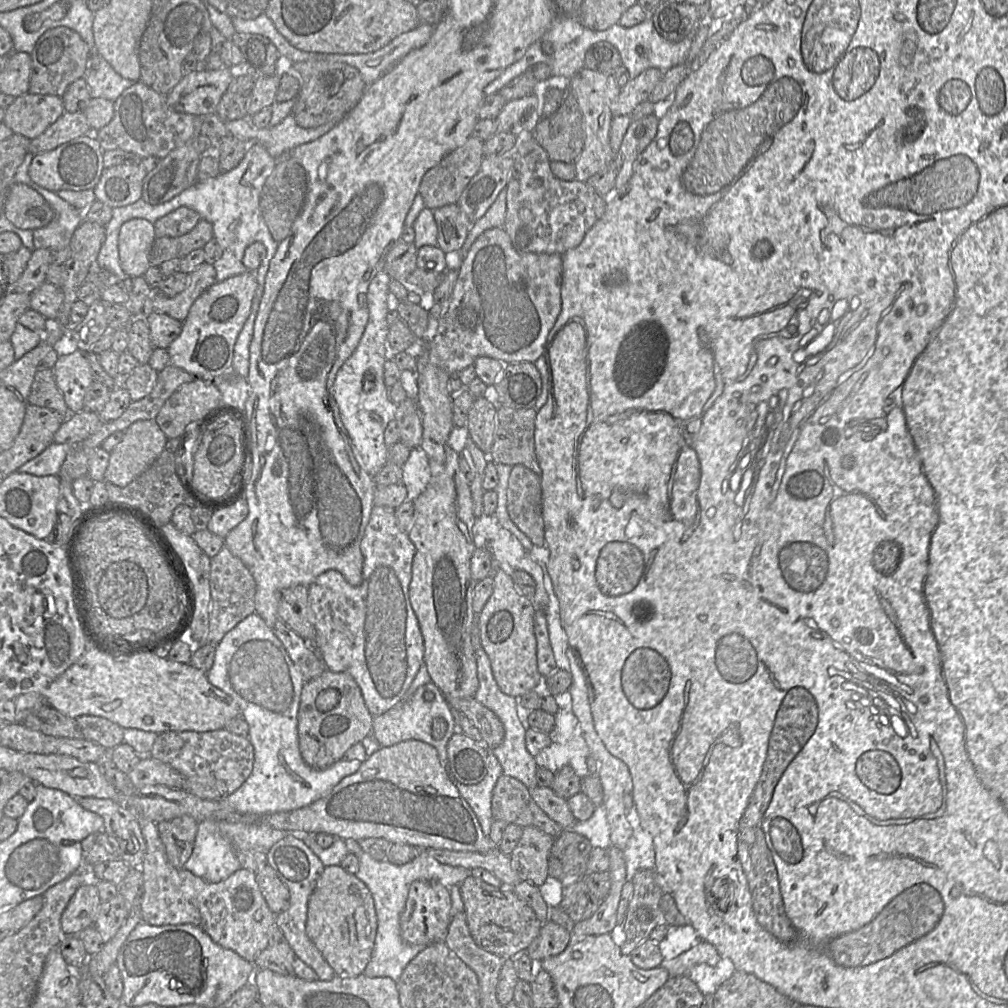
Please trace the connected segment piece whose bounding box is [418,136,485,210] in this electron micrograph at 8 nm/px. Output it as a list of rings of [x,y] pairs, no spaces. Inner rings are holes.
[[[470,136],[466,143],[445,155],[437,165],[424,174],[418,194],[423,198],[427,208],[434,210],[457,202],[465,187],[480,169],[485,156],[483,147],[484,141]]]

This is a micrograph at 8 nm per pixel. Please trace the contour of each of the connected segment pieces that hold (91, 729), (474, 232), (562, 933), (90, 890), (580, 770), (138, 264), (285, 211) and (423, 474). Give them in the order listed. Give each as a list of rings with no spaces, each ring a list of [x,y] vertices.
[[[79,716],[75,720],[83,739],[99,744],[109,752],[123,743],[124,729],[105,718]]]
[[[505,187],[485,214],[473,223],[463,246],[458,250],[461,260],[483,232],[491,228],[504,228],[507,207],[506,196],[507,190]]]
[[[547,921],[539,935],[526,950],[528,956],[540,963],[542,960],[562,953],[571,941],[572,934],[564,927]]]
[[[83,884],[78,887],[61,916],[61,927],[66,935],[77,935],[93,926],[101,905],[97,887]]]
[[[566,691],[553,697],[559,709],[554,715],[554,729],[548,734],[551,744],[535,757],[536,763],[553,774],[569,766],[580,779],[583,779],[590,775],[586,764],[590,749],[582,736],[579,721],[572,711],[570,693]]]
[[[135,218],[125,222],[118,235],[119,262],[129,278],[143,277],[151,266],[148,255],[155,240],[151,222]]]
[[[289,156],[279,157],[259,196],[261,214],[272,238],[277,243],[290,235],[292,225],[304,207],[307,190],[308,177],[301,164]]]
[[[420,446],[411,449],[408,459],[402,464],[402,483],[407,489],[407,499],[413,501],[427,487],[431,479],[427,454]]]

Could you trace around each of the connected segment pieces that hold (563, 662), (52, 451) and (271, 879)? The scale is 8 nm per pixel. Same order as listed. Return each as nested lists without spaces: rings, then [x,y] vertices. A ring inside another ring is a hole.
[[[554,594],[548,595],[549,603],[545,609],[546,622],[548,627],[548,635],[557,670],[567,671],[567,650],[568,638],[563,629],[560,617],[560,610],[557,597]]]
[[[52,443],[37,457],[21,466],[17,472],[37,477],[59,476],[61,466],[71,448],[69,444]]]
[[[270,865],[256,873],[256,881],[272,913],[278,915],[288,908],[290,892]]]

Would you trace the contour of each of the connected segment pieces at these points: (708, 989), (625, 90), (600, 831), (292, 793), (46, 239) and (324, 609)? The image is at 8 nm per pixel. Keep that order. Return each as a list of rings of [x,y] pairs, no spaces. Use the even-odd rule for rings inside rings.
[[[721,958],[716,966],[698,964],[688,971],[689,977],[698,986],[704,997],[716,992],[718,987],[727,981],[736,969],[729,958]]]
[[[650,68],[631,79],[620,90],[618,98],[611,105],[613,116],[631,115],[638,104],[648,101],[649,95],[661,80],[664,72]]]
[[[603,805],[595,808],[592,816],[586,821],[578,821],[567,827],[564,831],[580,834],[586,837],[593,848],[607,850],[612,844],[610,840],[610,827]]]
[[[257,613],[238,623],[218,643],[207,678],[239,705],[241,716],[248,723],[248,739],[254,749],[254,765],[250,776],[239,789],[224,799],[236,812],[245,816],[263,817],[307,807],[326,796],[344,777],[354,774],[360,768],[361,761],[342,759],[325,770],[316,770],[303,760],[298,741],[298,711],[305,680],[273,629]]]
[[[39,185],[38,193],[44,197],[54,211],[54,218],[46,227],[33,230],[35,250],[59,251],[69,248],[73,233],[83,221],[82,212],[76,210],[54,192]]]
[[[374,506],[371,511],[370,520],[366,526],[363,538],[360,543],[361,553],[363,555],[362,566],[362,582],[359,586],[351,586],[338,571],[329,570],[322,573],[316,580],[308,586],[308,596],[311,612],[313,614],[314,625],[316,629],[316,637],[313,644],[310,644],[313,649],[319,654],[327,670],[338,673],[349,674],[362,693],[365,705],[373,717],[382,715],[400,703],[413,680],[424,664],[424,641],[419,627],[418,619],[411,607],[409,600],[409,586],[412,579],[412,562],[415,556],[415,546],[411,542],[408,532],[403,531],[397,524],[395,517],[395,508],[387,506]]]

